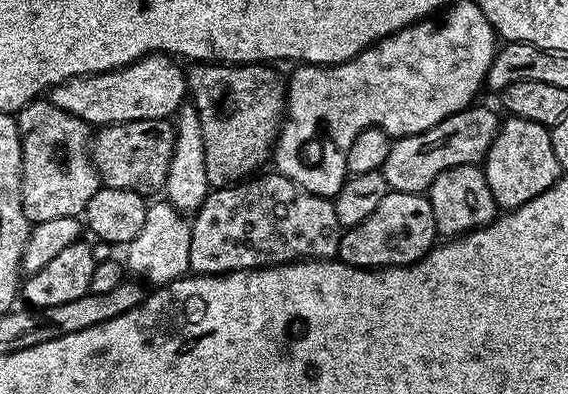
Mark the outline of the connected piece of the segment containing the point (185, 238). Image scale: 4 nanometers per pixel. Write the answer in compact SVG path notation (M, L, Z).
M166 199L147 204L146 222L140 227L140 235L125 246L124 265L135 278L157 287L167 285L190 273L190 226L191 222L177 211Z

